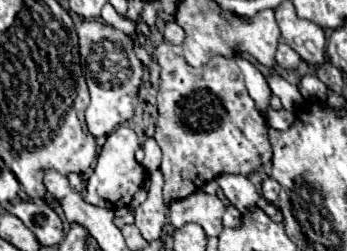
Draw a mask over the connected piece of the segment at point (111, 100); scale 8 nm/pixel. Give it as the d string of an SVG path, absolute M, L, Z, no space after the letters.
M82 20L78 26L80 38L80 58L82 72L90 88L90 106L86 108L86 124L90 134L96 138L110 134L118 124L130 120L134 116L134 108L138 102L138 88L142 82L142 62L134 52L136 34L128 36L118 28L112 28L98 20Z

